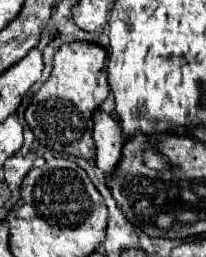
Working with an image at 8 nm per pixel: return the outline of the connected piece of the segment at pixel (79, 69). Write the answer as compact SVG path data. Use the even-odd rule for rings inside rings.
M74 41L62 45L54 55L54 69L50 79L38 89L32 103L26 107L26 123L32 133L48 149L56 153L70 153L74 157L94 161L96 145L92 139L94 111L108 97L106 81L106 49L86 41Z

